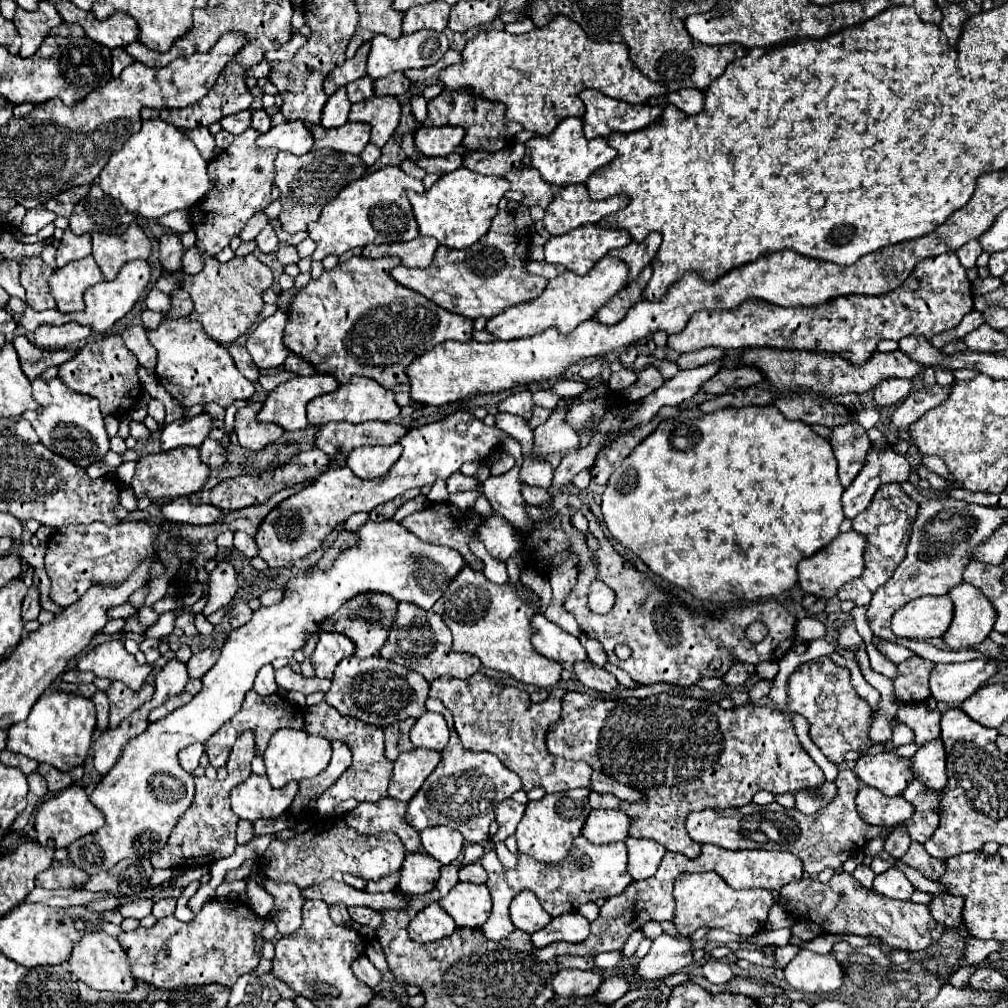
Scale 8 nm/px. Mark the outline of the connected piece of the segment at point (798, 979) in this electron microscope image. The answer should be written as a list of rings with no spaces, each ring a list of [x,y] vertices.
[[[801,950],[785,966],[785,980],[799,992],[835,992],[843,984],[843,968],[833,954]]]

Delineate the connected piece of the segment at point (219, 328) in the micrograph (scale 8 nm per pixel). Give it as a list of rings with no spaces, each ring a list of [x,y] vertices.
[[[203,254],[203,270],[195,276],[183,274],[181,288],[189,292],[189,296],[195,302],[195,308],[191,312],[191,320],[197,320],[203,324],[205,332],[219,344],[231,344],[239,336],[247,334],[249,328],[255,324],[263,300],[261,294],[265,288],[271,286],[273,276],[271,268],[261,264],[253,254],[247,254],[245,258],[233,258],[227,264],[221,264],[215,256]]]

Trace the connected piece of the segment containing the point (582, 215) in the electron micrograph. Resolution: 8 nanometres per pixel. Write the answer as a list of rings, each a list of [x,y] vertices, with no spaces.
[[[565,186],[545,210],[543,224],[551,236],[561,236],[587,222],[599,222],[607,214],[625,208],[629,198],[625,194],[607,200],[591,200],[585,186]]]

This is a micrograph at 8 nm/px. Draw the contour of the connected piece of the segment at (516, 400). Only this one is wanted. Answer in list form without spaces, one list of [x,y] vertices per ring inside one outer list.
[[[519,390],[513,392],[509,398],[505,398],[503,402],[499,402],[499,412],[509,412],[515,416],[521,416],[525,420],[529,420],[533,416],[533,400],[531,400],[531,392],[529,390]]]

